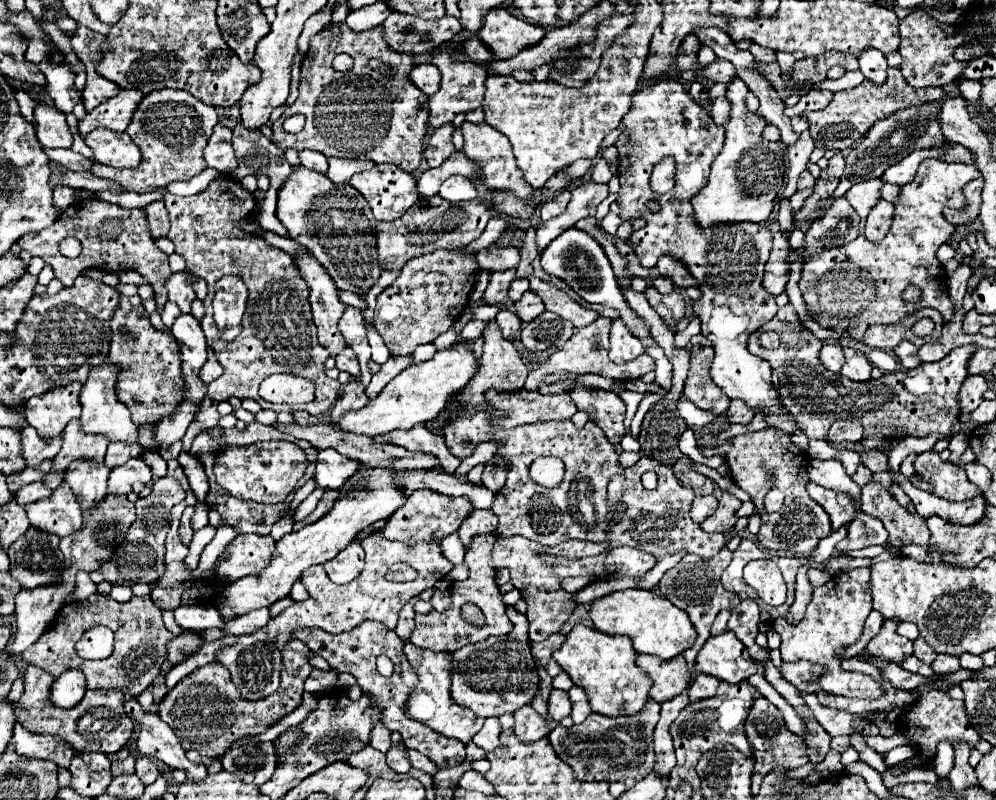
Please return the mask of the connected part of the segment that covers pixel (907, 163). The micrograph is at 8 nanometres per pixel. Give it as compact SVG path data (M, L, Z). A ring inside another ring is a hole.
M941 148L915 150L897 164L891 166L882 175L883 181L902 186L911 182L916 175L920 163L926 158L938 159L942 155Z

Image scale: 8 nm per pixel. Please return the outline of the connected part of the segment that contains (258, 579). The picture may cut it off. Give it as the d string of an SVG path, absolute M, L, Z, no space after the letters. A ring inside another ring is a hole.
M392 468L358 470L340 488L340 498L338 498L336 506L332 506L332 510L328 514L324 514L324 518L320 518L318 522L314 522L310 526L304 526L298 532L290 532L276 542L276 552L274 552L268 568L264 568L258 576L246 576L246 578L240 578L238 582L234 582L232 586L228 586L228 590L224 592L224 602L220 606L220 614L224 618L234 618L234 616L246 614L256 608L272 606L276 600L286 598L290 594L292 584L300 578L300 574L306 568L310 568L314 564L324 564L326 560L334 558L340 550L344 550L344 546L360 530L368 528L376 520L384 520L384 518L388 518L388 514L396 512L408 498L404 494L404 490L394 482L396 474L400 474L400 472L392 470Z

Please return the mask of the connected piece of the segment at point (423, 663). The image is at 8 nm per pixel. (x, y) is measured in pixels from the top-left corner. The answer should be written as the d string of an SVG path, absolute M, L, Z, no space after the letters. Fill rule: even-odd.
M406 642L404 646L404 654L410 662L410 666L416 670L418 674L418 684L414 688L414 692L410 694L408 702L406 702L406 714L412 720L420 720L424 724L428 724L432 730L448 736L448 738L456 738L464 744L468 744L472 740L472 736L482 728L484 718L476 716L472 710L466 710L466 706L460 706L456 702L452 702L450 696L450 682L452 682L452 654L450 652L432 652L432 650L424 650L418 646L412 646L412 642Z

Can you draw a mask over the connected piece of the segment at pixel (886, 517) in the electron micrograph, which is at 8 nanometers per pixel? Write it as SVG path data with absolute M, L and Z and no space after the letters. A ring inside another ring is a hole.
M868 482L862 488L862 510L884 522L890 534L888 538L890 546L900 548L906 544L918 544L928 552L934 548L930 544L926 518L910 514L888 494L888 490L882 490L878 482Z

